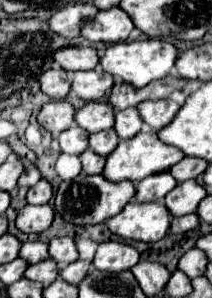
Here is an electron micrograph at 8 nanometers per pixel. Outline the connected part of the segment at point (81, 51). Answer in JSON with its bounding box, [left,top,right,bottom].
[54,46,100,72]

